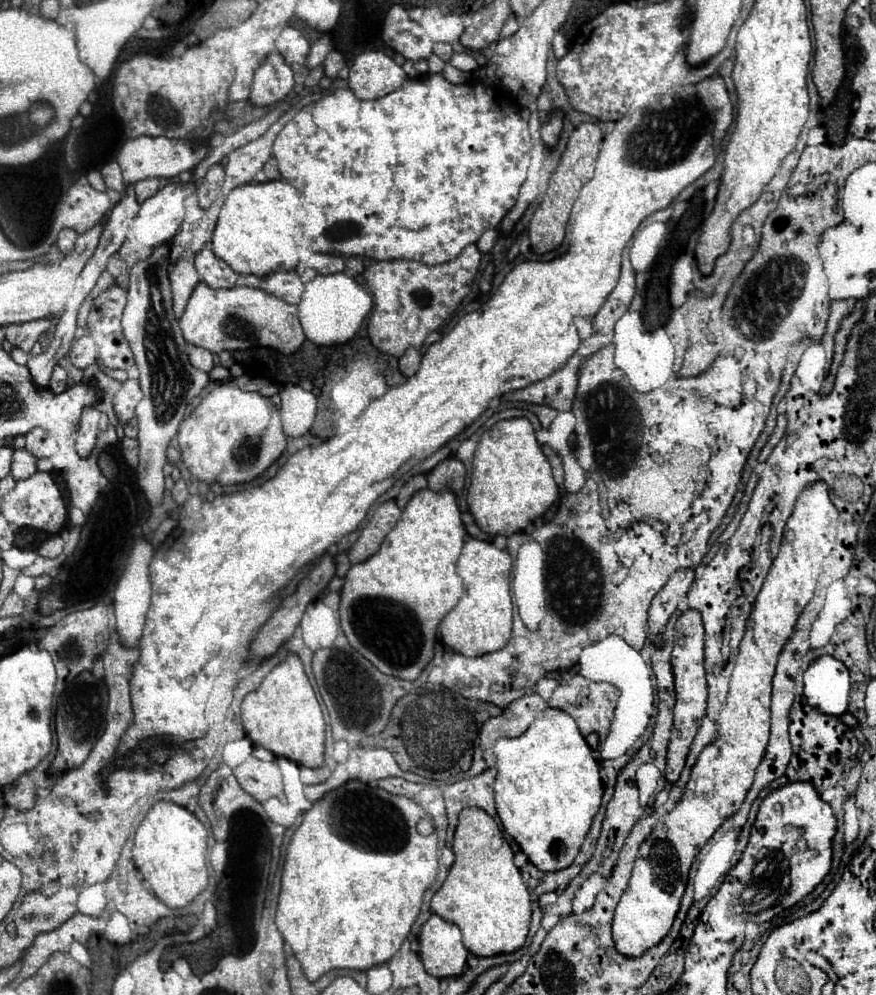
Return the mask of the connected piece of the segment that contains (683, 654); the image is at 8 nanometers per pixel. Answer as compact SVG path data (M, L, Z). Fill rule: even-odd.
M687 610L677 620L675 630L677 630L679 642L675 642L671 664L673 664L673 674L675 674L677 704L675 704L675 722L673 722L673 730L671 730L671 742L669 742L669 752L667 752L667 770L665 770L665 778L669 784L675 784L679 780L683 766L685 766L685 760L687 760L687 754L689 754L689 748L693 744L693 738L701 726L701 720L703 720L705 708L707 708L707 680L705 680L705 668L703 668L703 622L701 622L701 614L697 610Z

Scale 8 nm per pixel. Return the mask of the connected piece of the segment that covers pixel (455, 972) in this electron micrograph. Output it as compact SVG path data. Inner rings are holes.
M431 914L419 936L419 956L425 970L437 978L457 978L465 970L469 952L461 944L461 930Z

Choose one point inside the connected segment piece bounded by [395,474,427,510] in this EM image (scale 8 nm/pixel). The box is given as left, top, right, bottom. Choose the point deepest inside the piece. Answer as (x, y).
(417, 482)

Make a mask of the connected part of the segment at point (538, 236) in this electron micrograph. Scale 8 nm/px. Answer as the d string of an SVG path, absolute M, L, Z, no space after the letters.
M585 122L585 124L577 126L577 130L571 134L567 150L565 150L565 154L563 154L563 158L561 158L555 174L549 180L549 188L547 188L547 192L543 196L543 202L537 208L537 212L535 212L535 216L533 216L531 224L529 224L531 248L537 254L545 254L545 252L551 252L551 250L555 250L555 248L561 246L561 242L565 238L565 226L567 226L571 208L573 208L575 200L579 198L581 188L595 174L595 162L597 162L597 156L599 156L601 142L603 142L601 128L597 124L593 124L593 122Z

